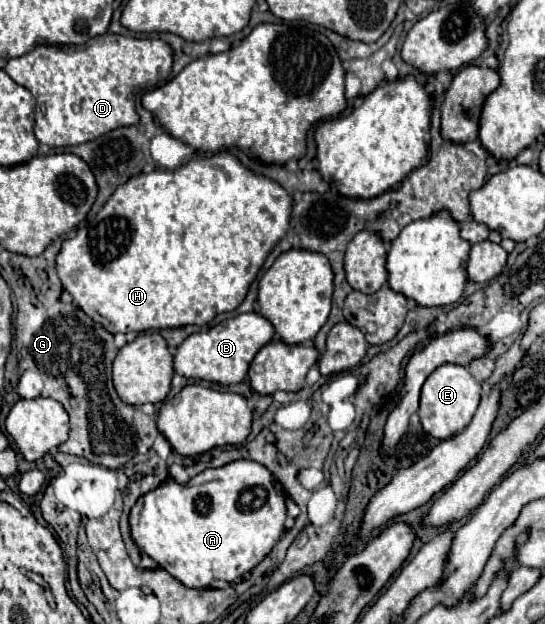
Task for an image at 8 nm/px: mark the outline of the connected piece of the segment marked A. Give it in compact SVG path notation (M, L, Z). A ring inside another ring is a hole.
M235 460L235 462L229 462L227 466L221 466L221 468L207 468L203 470L201 474L197 474L195 478L191 478L187 484L177 484L173 480L169 482L163 482L161 486L157 486L155 490L143 494L135 506L131 508L131 514L129 514L129 528L131 528L131 536L135 540L135 544L139 546L139 550L143 554L147 554L149 558L153 558L163 570L167 570L175 580L179 580L183 586L187 588L209 588L213 580L227 580L227 582L233 582L235 578L251 572L269 552L271 548L275 546L275 542L285 534L285 520L287 520L287 510L285 510L285 494L277 488L275 484L275 478L271 476L271 472L261 466L259 462L253 462L253 460Z

